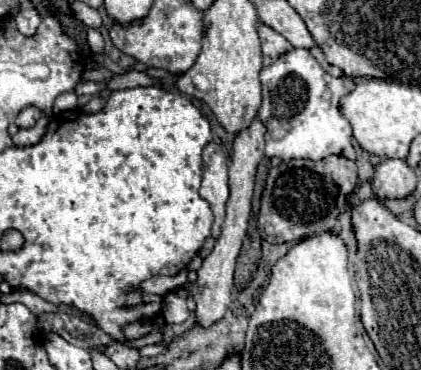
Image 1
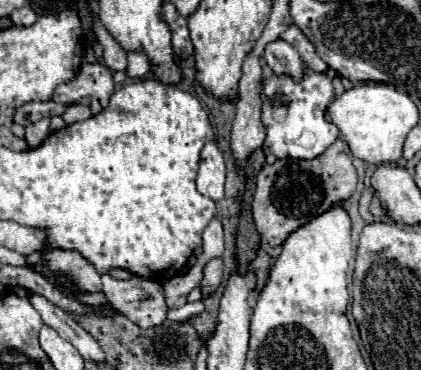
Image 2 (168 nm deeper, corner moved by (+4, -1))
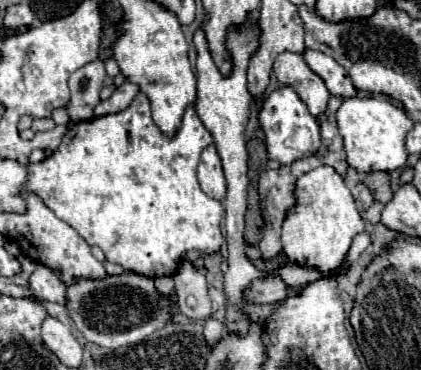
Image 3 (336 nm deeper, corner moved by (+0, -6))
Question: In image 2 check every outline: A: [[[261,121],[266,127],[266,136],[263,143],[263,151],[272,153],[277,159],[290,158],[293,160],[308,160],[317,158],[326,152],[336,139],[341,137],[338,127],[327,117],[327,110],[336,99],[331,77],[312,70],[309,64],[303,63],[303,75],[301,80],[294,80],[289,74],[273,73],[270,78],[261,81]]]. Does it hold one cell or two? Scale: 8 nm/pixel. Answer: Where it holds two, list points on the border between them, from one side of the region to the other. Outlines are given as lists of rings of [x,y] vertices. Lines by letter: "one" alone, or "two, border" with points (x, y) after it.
A: one

